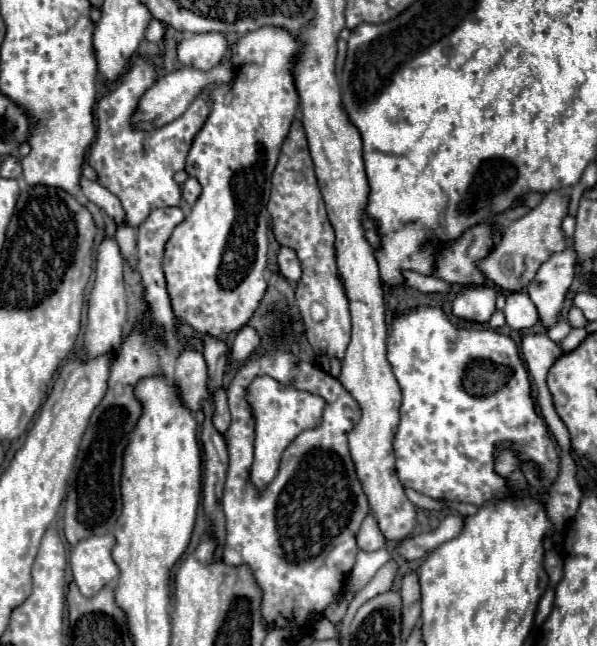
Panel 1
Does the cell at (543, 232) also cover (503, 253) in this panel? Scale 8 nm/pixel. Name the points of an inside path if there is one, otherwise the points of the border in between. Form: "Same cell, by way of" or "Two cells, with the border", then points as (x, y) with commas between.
Same cell, by way of (521, 246)

